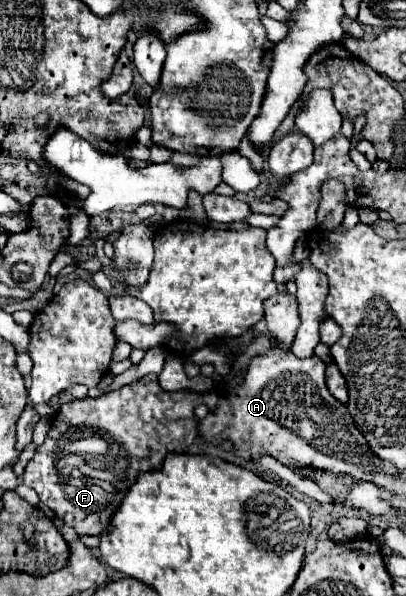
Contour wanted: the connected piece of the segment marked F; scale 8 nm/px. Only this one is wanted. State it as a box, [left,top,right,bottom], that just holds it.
[22,379,198,537]

